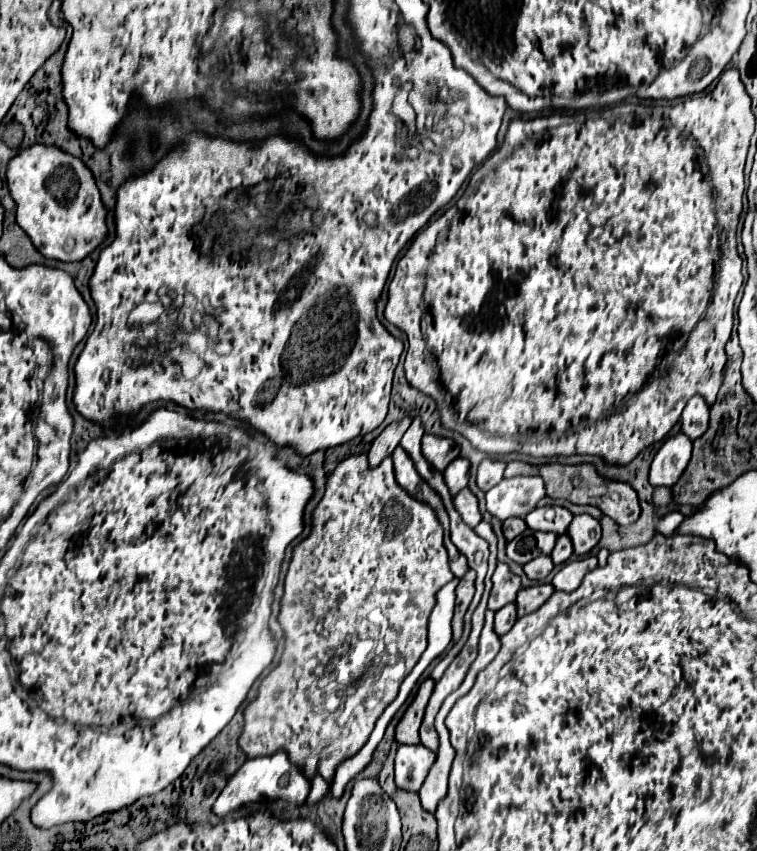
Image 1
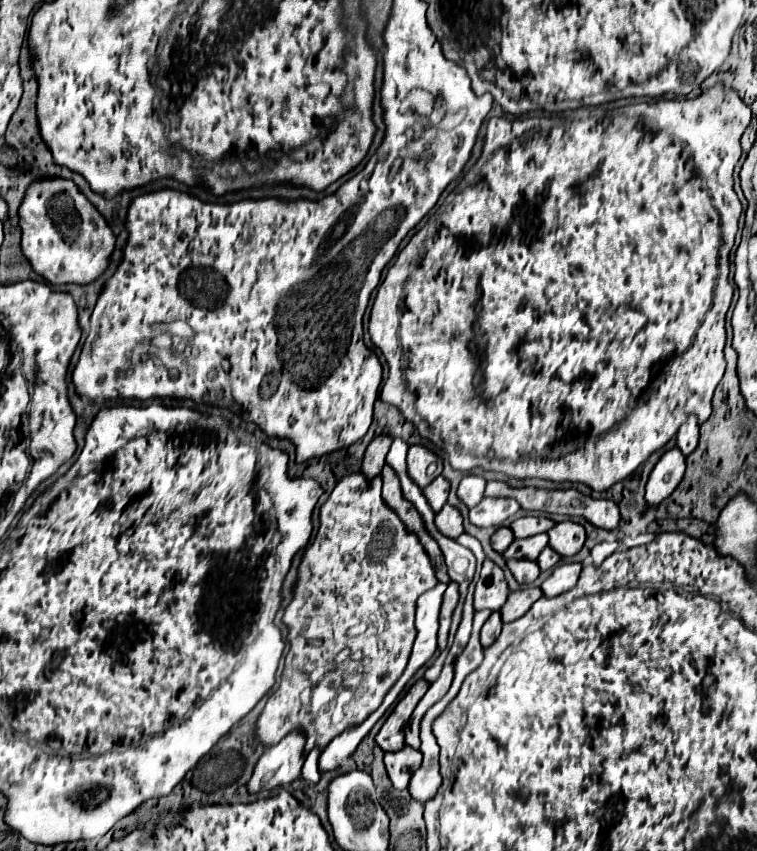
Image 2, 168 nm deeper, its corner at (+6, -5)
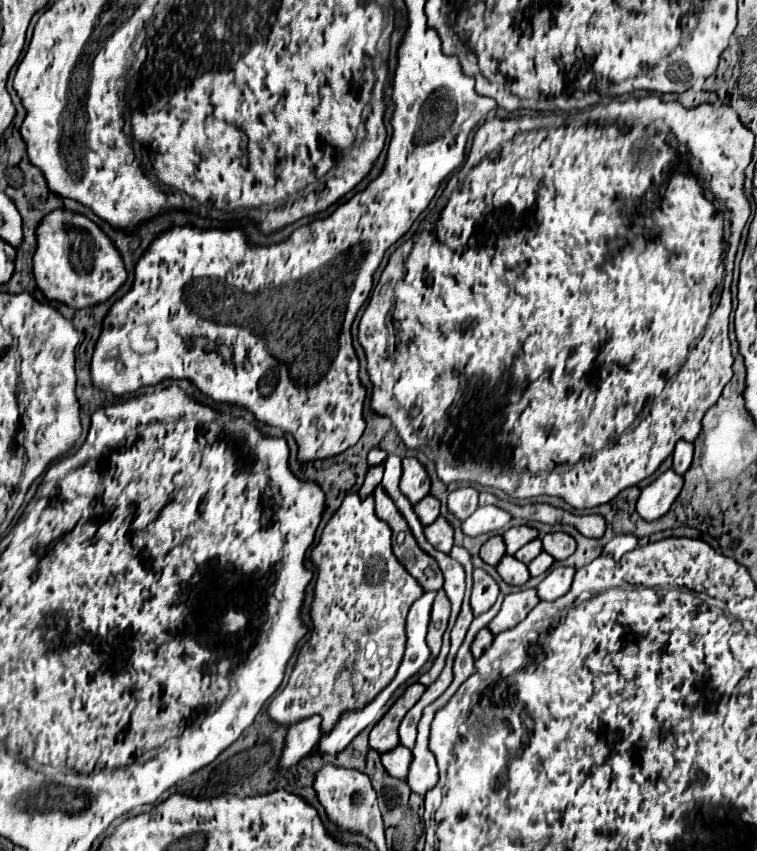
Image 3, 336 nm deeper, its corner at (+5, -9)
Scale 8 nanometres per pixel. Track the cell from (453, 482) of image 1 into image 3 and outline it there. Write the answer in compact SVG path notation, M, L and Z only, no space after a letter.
M431 495L423 497L413 509L419 515L421 525L429 525L429 523L433 523L439 517L439 501L435 497L431 497Z

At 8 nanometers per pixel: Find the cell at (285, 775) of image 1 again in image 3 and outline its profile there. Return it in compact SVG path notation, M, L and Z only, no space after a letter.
M319 715L307 717L307 719L291 725L287 739L285 739L283 761L279 765L291 767L291 765L299 763L305 755L311 753L311 749L319 741L319 737L321 737L321 717Z

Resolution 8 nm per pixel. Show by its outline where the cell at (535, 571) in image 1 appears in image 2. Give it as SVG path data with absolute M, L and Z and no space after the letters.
M508 561L508 569L512 571L514 579L520 583L520 585L526 585L526 583L532 583L538 579L540 575L540 567L536 561Z

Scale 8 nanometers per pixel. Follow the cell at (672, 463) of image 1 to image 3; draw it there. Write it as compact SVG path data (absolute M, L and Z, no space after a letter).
M669 469L641 491L637 499L637 513L645 521L655 521L663 517L677 499L681 487L683 487L683 477L677 475L673 469Z

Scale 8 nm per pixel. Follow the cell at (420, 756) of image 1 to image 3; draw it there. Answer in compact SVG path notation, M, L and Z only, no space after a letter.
M397 745L395 749L381 753L381 763L389 775L393 775L397 779L405 779L409 763L411 763L411 751L403 745Z

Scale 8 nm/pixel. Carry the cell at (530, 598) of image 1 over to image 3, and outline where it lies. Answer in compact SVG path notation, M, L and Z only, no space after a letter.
M525 589L525 591L517 591L517 593L509 593L505 595L505 601L503 601L503 607L501 611L497 613L497 617L487 625L489 631L493 635L505 631L505 629L511 629L515 627L517 623L521 623L529 611L539 603L539 597L537 597L537 591L535 589Z

